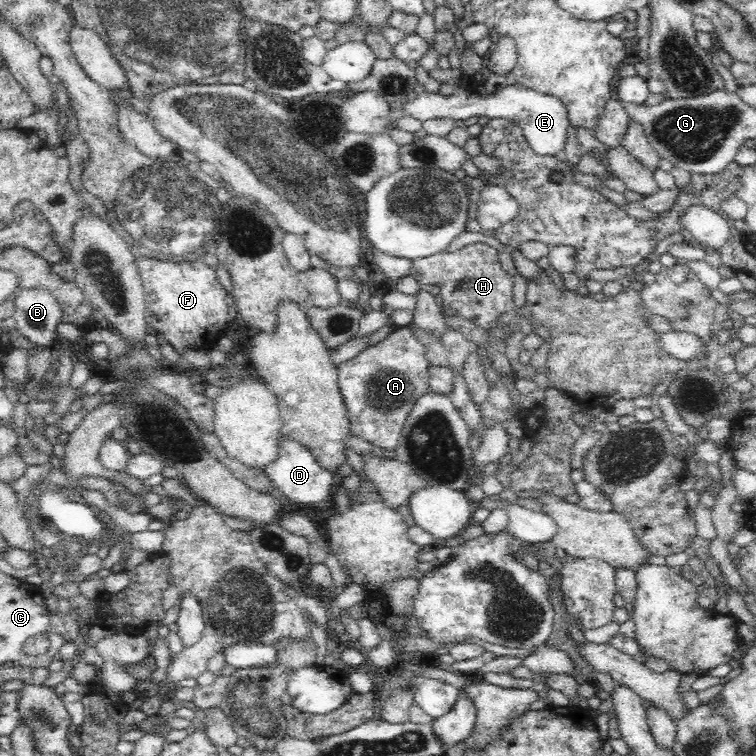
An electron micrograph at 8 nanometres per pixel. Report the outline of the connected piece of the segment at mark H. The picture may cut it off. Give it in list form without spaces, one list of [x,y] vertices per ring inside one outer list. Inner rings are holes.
[[[485,243],[468,244],[455,252],[438,254],[412,261],[410,275],[419,284],[435,284],[440,287],[440,301],[455,310],[458,316],[474,320],[476,326],[492,330],[496,338],[506,338],[502,326],[494,328],[494,320],[506,310],[512,311],[512,276],[508,276],[496,260],[496,249]]]

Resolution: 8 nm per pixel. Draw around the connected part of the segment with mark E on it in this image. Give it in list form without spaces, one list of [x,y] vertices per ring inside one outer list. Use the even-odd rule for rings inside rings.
[[[508,86],[503,90],[498,90],[495,94],[482,95],[478,93],[470,93],[463,89],[457,90],[455,94],[451,96],[440,96],[440,94],[424,93],[418,94],[412,97],[412,99],[405,105],[402,111],[395,112],[392,114],[389,120],[389,129],[394,130],[398,128],[398,120],[402,116],[410,116],[415,120],[420,120],[422,123],[442,118],[452,118],[454,121],[462,120],[465,121],[471,117],[482,118],[486,116],[490,119],[508,119],[516,122],[520,128],[522,128],[524,137],[527,138],[529,146],[534,150],[535,154],[539,156],[556,156],[558,152],[564,150],[566,146],[566,134],[571,125],[568,121],[567,110],[564,109],[564,105],[559,101],[558,98],[547,97],[547,94],[540,94],[536,90],[529,90],[522,86]]]

